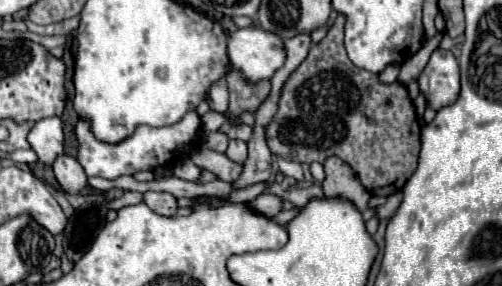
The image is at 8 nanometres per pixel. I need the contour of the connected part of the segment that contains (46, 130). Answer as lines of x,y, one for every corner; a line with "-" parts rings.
57,116
43,118
35,122
33,130
27,136
31,148
35,150
39,162
53,164
55,158
63,152
63,126

